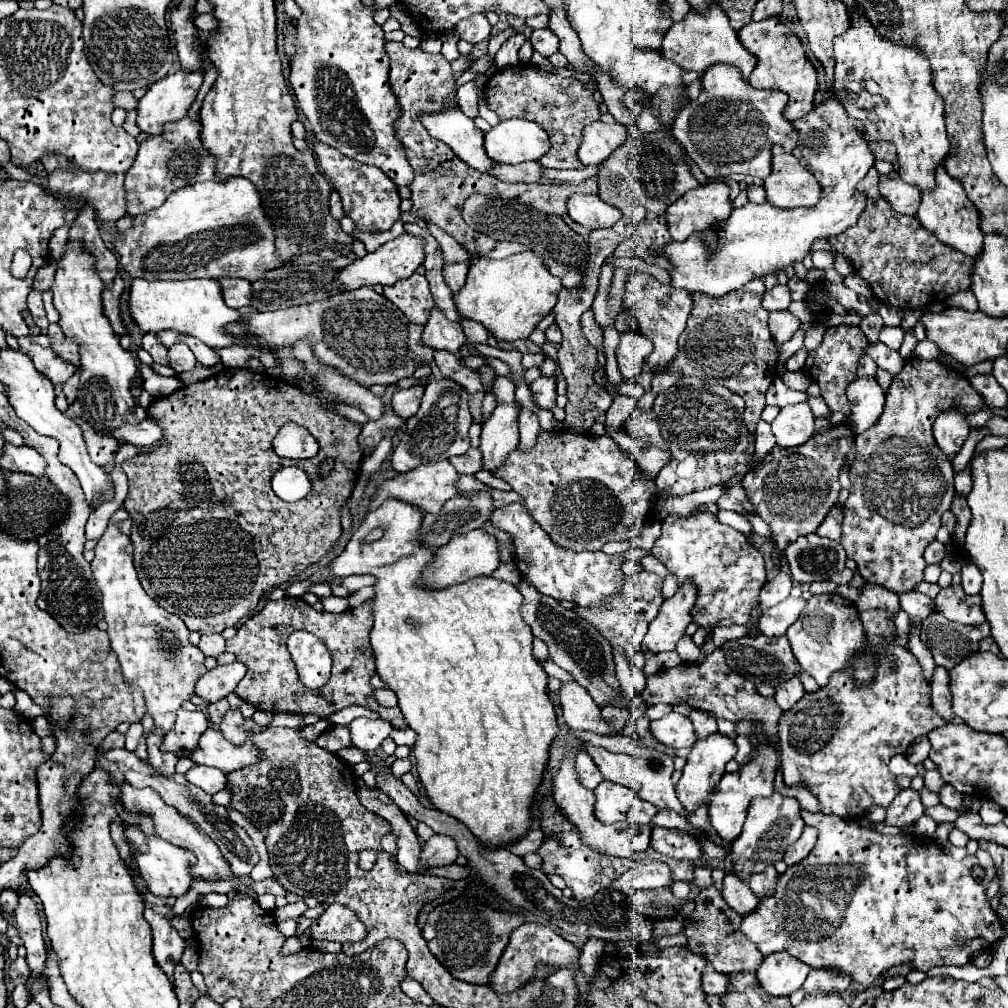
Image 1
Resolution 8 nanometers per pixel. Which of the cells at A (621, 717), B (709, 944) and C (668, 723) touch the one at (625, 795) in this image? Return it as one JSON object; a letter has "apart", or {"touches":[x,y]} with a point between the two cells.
{"A":"apart","B":"apart","C":"apart"}

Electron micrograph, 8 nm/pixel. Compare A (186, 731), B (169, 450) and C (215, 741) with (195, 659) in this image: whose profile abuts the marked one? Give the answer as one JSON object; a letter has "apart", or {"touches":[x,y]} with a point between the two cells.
{"A":{"touches":[173,722]},"B":{"touches":[147,592]},"C":"apart"}

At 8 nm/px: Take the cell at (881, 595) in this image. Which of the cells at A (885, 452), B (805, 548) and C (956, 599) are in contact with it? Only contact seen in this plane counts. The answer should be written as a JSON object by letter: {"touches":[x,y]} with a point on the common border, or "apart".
{"A":{"touches":[883,587]},"B":"apart","C":"apart"}

